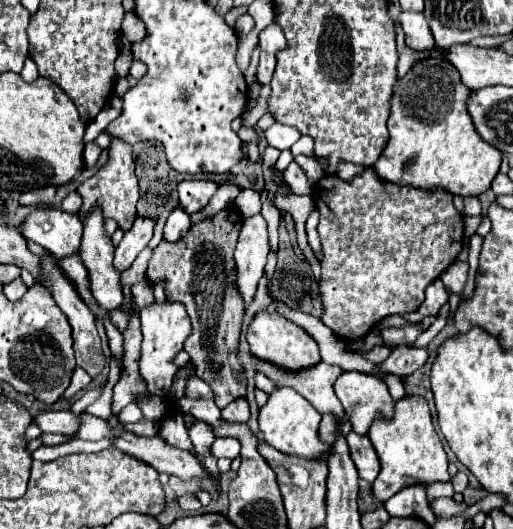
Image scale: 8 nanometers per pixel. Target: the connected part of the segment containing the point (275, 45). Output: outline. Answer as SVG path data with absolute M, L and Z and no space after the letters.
M271 23L267 29L263 29L259 33L259 49L263 53L269 53L269 55L277 55L279 51L283 51L287 47L287 39L283 35L283 31Z

